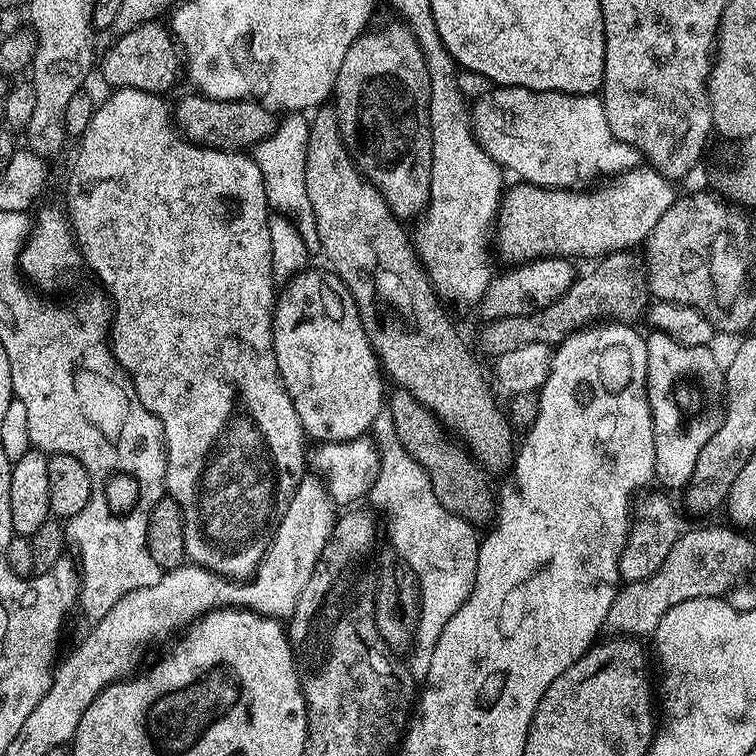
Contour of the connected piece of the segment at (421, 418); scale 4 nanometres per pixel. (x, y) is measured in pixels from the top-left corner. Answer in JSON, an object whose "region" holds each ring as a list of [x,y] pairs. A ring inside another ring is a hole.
{"region":[[[396,390],[393,396],[391,393],[390,408],[391,404],[392,424],[400,439],[399,447],[424,468],[424,473],[430,478],[434,498],[438,498],[438,502],[446,510],[450,510],[455,516],[461,516],[467,524],[491,525],[498,512],[498,500],[495,495],[492,497],[492,492],[488,489],[489,477],[480,466],[455,439],[450,438],[436,415],[429,408],[422,407],[410,393]]]}

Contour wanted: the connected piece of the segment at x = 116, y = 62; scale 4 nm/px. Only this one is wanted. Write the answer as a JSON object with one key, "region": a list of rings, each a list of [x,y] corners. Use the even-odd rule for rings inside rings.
{"region":[[[153,22],[143,24],[134,30],[130,30],[124,36],[119,37],[107,49],[104,61],[99,61],[98,72],[104,75],[104,80],[112,84],[113,89],[137,88],[143,92],[155,92],[164,94],[164,91],[176,80],[176,75],[181,75],[182,60],[174,47],[173,37],[167,27],[163,28],[163,23]],[[172,44],[173,48],[172,49]],[[176,52],[177,56],[176,57]],[[180,59],[180,60],[179,60]]]}

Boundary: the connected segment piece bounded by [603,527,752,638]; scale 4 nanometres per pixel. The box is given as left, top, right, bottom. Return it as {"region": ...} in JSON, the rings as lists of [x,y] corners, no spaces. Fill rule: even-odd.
{"region":[[[696,528],[693,532],[685,531],[681,534],[678,542],[670,546],[670,554],[666,554],[666,562],[662,562],[662,566],[658,566],[658,570],[654,570],[650,578],[625,583],[617,591],[614,602],[604,618],[603,627],[620,638],[651,637],[655,633],[658,622],[674,606],[694,598],[723,597],[728,594],[724,592],[731,590],[732,583],[747,570],[752,562],[752,544],[744,537],[747,535],[743,531],[728,528]]]}

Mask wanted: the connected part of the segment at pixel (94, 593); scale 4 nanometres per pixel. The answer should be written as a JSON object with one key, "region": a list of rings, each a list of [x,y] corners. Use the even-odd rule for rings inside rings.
{"region":[[[136,512],[136,520],[130,520],[126,514],[116,514],[104,528],[92,528],[92,532],[112,532],[112,536],[88,536],[88,540],[84,540],[84,551],[78,554],[78,568],[82,573],[78,608],[84,611],[88,622],[106,618],[114,602],[134,590],[142,590],[142,586],[154,586],[154,582],[160,580],[162,569],[150,558],[146,546],[147,525],[144,512]]]}

